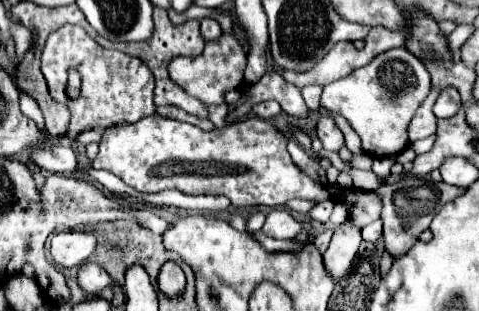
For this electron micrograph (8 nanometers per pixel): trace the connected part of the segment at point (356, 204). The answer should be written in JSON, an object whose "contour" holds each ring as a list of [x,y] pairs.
{"contour":[[[351,189],[345,195],[345,203],[349,207],[349,219],[355,221],[355,225],[365,227],[367,223],[379,219],[379,199],[371,195],[371,191],[359,191]]]}

